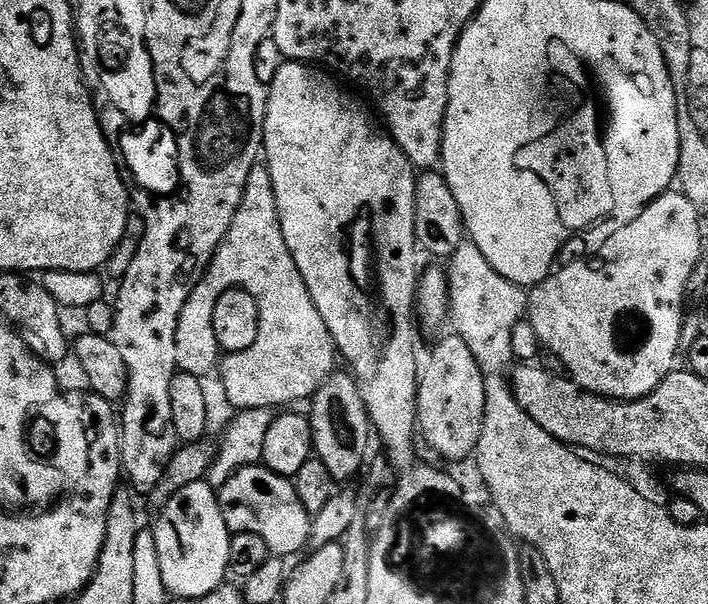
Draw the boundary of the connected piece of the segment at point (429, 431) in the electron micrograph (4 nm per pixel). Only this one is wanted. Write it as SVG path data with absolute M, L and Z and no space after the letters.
M448 334L424 364L417 390L418 432L440 456L448 460L464 460L473 455L480 444L486 410L484 375L460 336Z

